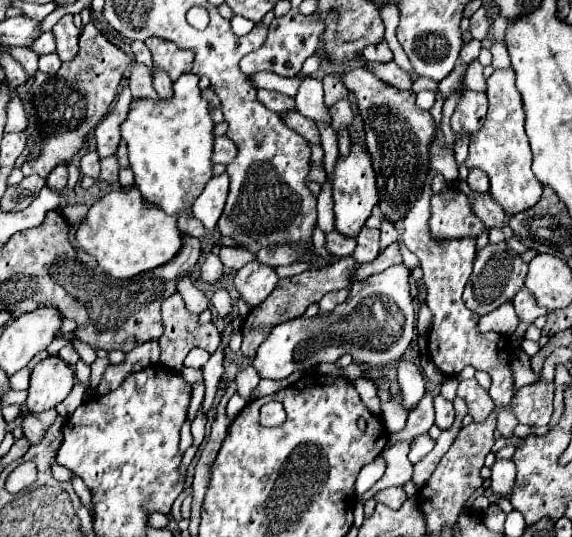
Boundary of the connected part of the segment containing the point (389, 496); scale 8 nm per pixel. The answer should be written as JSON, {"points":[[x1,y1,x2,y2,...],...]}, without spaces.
{"points":[[391,487,391,489,383,489,379,495,375,495,375,499,391,509,399,509,403,505,403,501,407,499,407,495,403,497,403,487]]}

